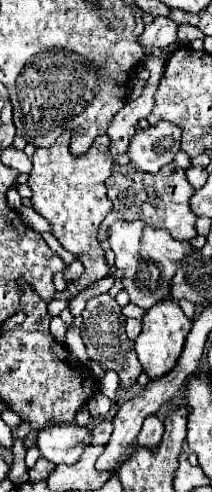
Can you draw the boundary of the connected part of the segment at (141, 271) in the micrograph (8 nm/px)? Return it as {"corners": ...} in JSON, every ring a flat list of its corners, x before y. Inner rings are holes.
{"corners":[[139,221,115,223,109,227,109,245,115,253,115,267,123,271,123,287,129,293,129,301,139,305,143,311,153,307,159,301,173,299,171,297,171,279,181,263,193,247,189,241,177,241,165,229,145,227,143,237,139,239]]}

